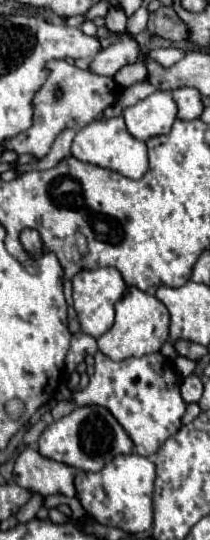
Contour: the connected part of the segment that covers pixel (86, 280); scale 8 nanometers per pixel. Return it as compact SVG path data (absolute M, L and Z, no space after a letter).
M103 267L103 269L83 269L81 273L77 273L77 277L73 277L73 301L75 301L75 311L77 311L77 319L81 325L81 331L91 335L91 337L101 337L105 331L109 331L109 327L113 325L115 319L115 303L123 297L127 285L121 277L121 273L113 267Z

